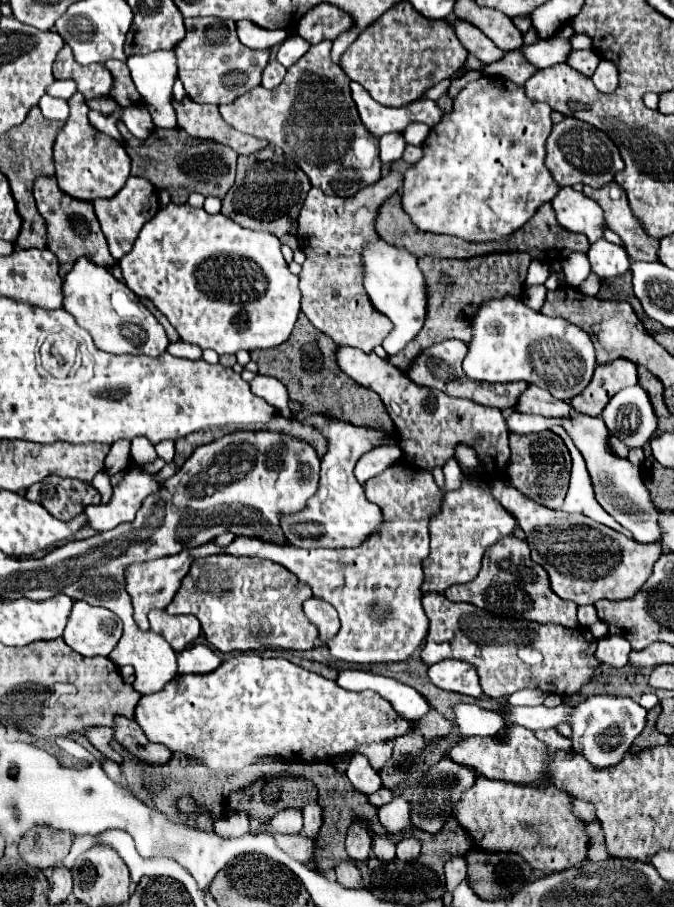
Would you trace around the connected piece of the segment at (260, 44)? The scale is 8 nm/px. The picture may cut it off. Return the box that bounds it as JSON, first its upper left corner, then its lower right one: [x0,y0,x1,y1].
[236,21,290,51]

